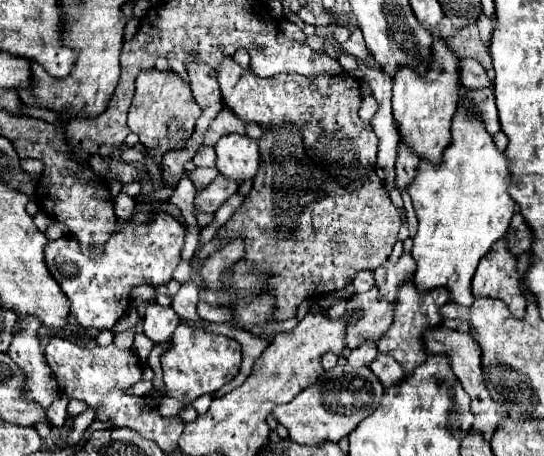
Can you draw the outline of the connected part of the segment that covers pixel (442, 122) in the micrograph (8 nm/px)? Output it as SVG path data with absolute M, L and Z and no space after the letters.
M435 38L435 56L437 62L429 74L417 74L407 68L401 68L393 78L393 116L397 128L403 136L403 142L413 150L415 156L439 164L445 148L451 144L451 118L455 114L457 90L461 86L457 72L457 56Z

